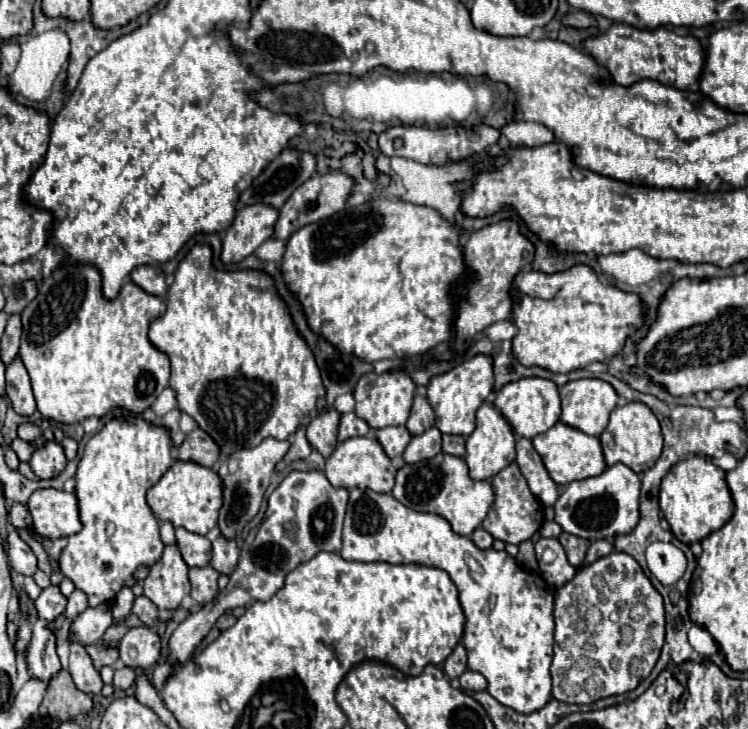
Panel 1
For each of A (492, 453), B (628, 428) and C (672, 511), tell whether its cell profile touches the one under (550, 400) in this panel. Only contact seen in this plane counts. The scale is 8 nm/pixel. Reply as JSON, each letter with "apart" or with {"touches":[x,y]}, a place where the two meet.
{"A":{"touches":[504,416]},"B":"apart","C":"apart"}

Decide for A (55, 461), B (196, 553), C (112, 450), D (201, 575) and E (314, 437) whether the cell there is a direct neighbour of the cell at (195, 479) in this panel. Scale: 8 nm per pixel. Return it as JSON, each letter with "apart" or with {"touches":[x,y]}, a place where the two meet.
{"A":"apart","B":{"touches":[192,531]},"C":{"touches":[151,487]},"D":"apart","E":"apart"}

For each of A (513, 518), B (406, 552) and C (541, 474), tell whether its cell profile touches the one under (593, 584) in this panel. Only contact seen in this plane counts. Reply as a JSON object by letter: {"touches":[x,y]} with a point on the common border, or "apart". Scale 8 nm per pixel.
{"A":"apart","B":{"touches":[553,643]},"C":"apart"}

